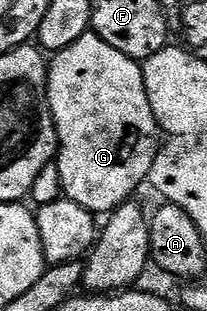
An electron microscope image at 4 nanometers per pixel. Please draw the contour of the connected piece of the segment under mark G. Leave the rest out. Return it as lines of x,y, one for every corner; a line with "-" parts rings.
94,32
83,34
75,43
71,43
63,50
58,51
58,53
50,59
47,67
47,104
51,107
51,115
55,121
55,131
59,133
57,165
59,167
59,175
61,176
61,184
63,185
63,194
71,202
81,204
81,208
85,208
93,215
107,216
111,214
112,211
118,209
124,202
128,201
128,199
134,195
131,193
133,193
142,182
144,185
144,183
150,179
153,160
159,155
161,131
159,129
159,121
153,116
153,108
149,104
149,96
145,92
142,65
140,65
136,59
117,52
117,48
113,48
108,42
101,40
98,34

